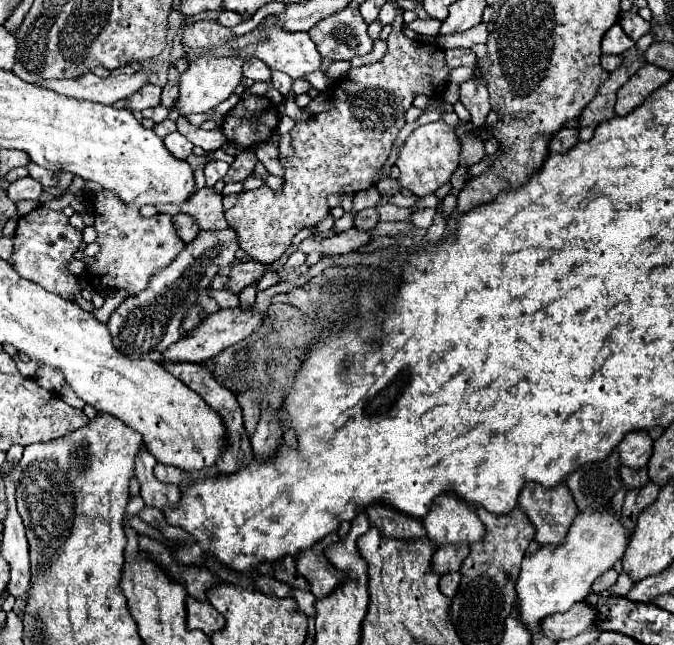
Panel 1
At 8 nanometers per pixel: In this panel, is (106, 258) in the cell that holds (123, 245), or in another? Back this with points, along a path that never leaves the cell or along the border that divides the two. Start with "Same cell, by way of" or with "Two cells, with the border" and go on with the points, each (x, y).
Same cell, by way of (114, 253)

